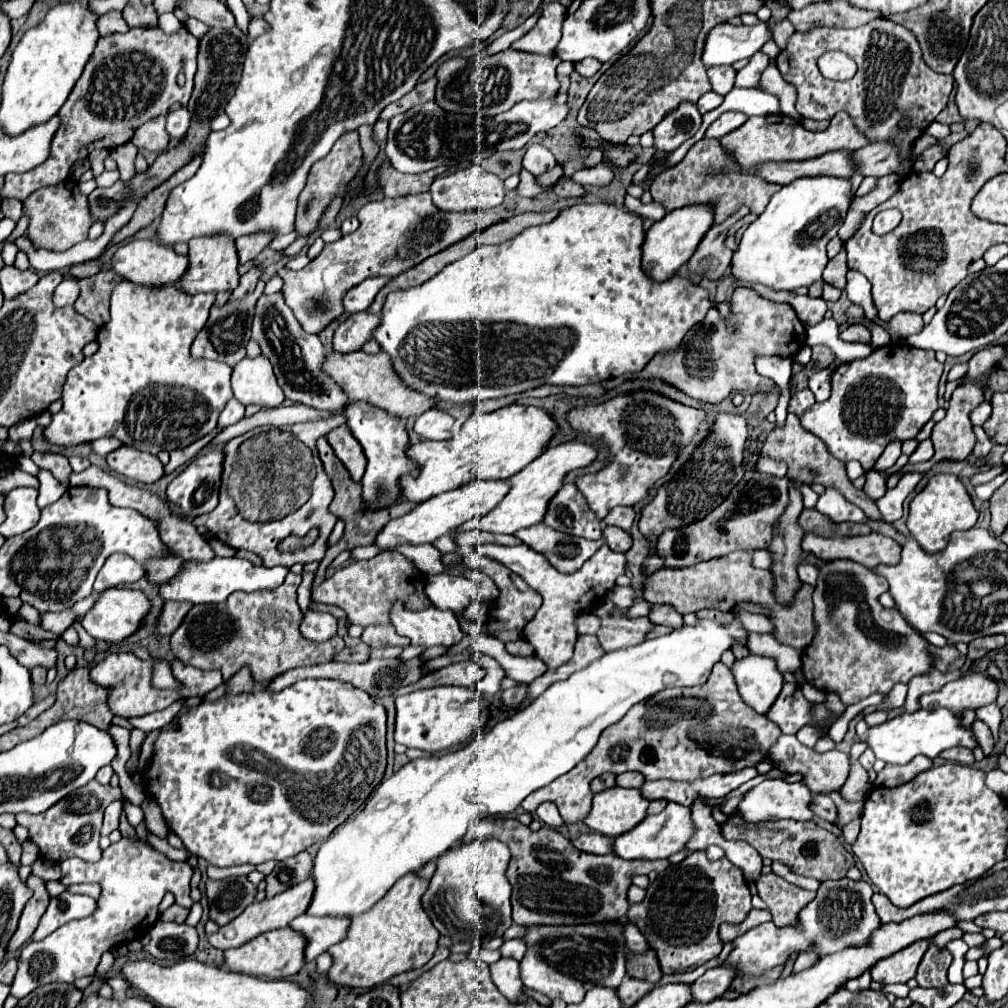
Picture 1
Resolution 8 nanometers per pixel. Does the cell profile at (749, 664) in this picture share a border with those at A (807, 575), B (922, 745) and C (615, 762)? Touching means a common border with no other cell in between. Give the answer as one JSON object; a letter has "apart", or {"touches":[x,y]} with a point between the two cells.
{"A":"apart","B":"apart","C":{"touches":[742,698]}}

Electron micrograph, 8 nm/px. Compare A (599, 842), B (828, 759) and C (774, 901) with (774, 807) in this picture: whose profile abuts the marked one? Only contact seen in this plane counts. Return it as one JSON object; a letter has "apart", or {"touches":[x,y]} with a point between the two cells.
{"A":"apart","B":{"touches":[807,787]},"C":"apart"}

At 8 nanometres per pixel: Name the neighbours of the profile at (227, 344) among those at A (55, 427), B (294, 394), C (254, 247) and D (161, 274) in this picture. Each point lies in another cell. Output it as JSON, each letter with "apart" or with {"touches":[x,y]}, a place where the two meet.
{"A":{"touches":[197,335]},"B":{"touches":[253,316]},"C":"apart","D":"apart"}

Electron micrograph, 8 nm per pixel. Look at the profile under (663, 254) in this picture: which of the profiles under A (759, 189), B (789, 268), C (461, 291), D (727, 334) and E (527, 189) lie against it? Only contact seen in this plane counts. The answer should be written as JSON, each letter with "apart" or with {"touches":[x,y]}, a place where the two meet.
{"A":{"touches":[696,204]},"B":"apart","C":{"touches":[644,270]},"D":"apart","E":"apart"}

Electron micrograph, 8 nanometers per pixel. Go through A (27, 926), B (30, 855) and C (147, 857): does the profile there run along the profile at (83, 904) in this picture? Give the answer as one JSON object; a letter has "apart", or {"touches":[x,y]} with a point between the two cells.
{"A":{"touches":[40,918]},"B":"apart","C":{"touches":[64,924]}}

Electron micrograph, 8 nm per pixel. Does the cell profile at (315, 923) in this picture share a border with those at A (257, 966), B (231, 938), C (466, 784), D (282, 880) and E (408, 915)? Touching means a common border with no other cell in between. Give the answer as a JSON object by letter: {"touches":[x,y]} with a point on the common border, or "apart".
{"A":{"touches":[305,938]},"B":{"touches":[297,916]},"C":{"touches":[330,915]},"D":"apart","E":{"touches":[345,937]}}

